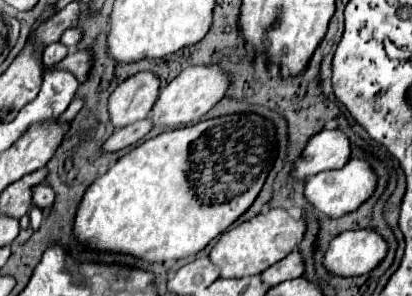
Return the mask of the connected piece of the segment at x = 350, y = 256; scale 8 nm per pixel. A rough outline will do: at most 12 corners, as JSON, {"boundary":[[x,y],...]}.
{"boundary":[[373,229],[337,235],[325,267],[341,277],[365,275],[387,255]]}

